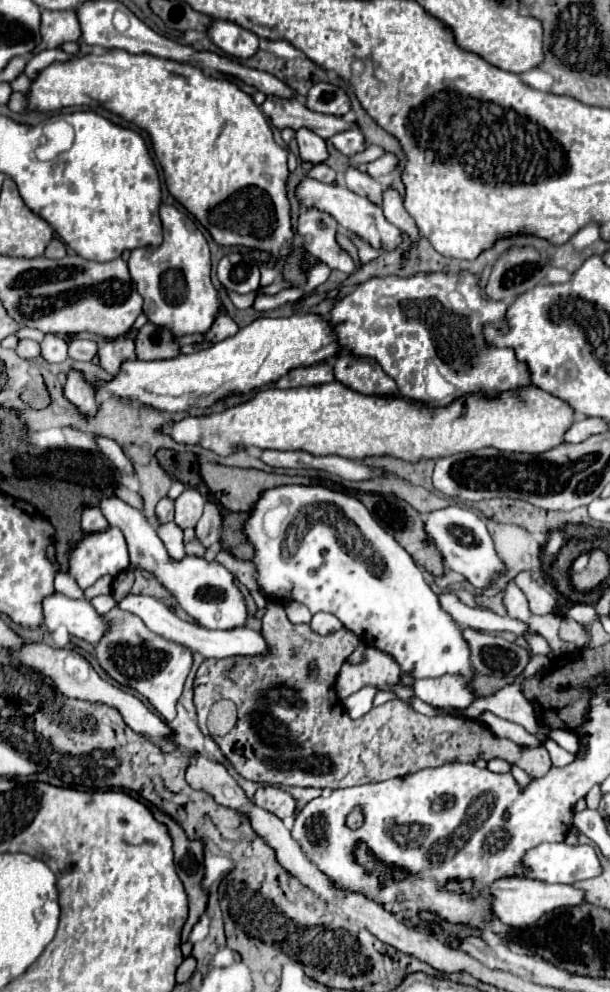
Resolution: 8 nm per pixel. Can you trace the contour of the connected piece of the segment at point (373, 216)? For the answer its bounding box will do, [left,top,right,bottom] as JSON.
[296,177,400,251]

